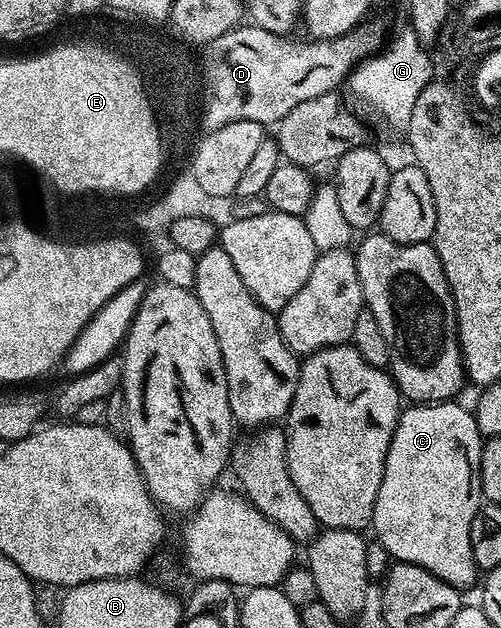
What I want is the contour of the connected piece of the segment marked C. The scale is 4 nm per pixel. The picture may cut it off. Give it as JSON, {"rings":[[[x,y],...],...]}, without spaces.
{"rings":[[[457,401],[410,404],[398,418],[398,427],[392,436],[388,456],[384,464],[384,476],[374,505],[374,521],[377,541],[394,562],[416,564],[432,576],[452,584],[463,592],[477,583],[480,571],[472,556],[470,525],[484,499],[480,488],[480,452],[484,441],[473,413]]]}

